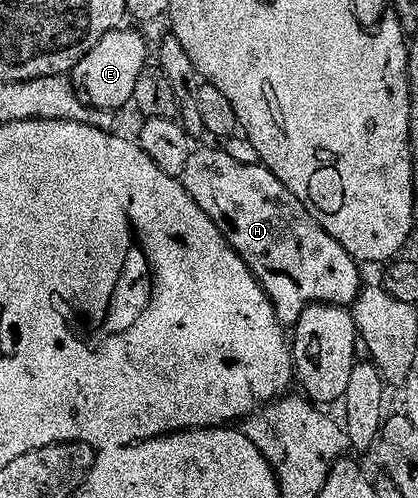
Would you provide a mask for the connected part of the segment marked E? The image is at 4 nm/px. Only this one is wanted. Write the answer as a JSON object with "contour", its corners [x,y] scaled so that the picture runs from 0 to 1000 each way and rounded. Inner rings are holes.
{"contour":[[[278,60],[251,68],[203,116],[182,133],[175,167],[194,187],[201,203],[230,221],[244,217],[294,217],[311,211],[323,197],[323,175],[333,151],[354,135],[352,88],[323,64]]]}

